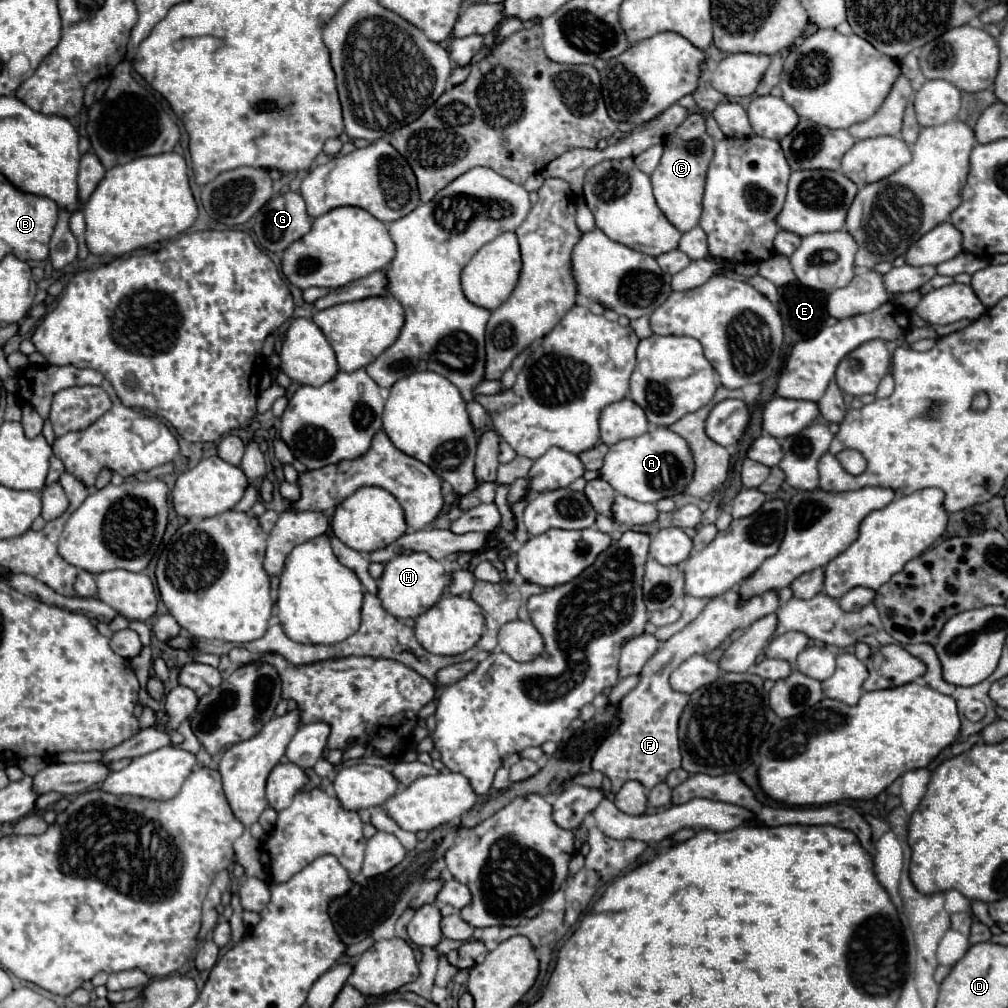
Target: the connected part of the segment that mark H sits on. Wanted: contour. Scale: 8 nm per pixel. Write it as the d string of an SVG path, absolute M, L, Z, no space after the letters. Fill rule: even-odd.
M407 553L407 555L397 555L389 563L385 563L383 577L377 581L379 583L379 599L383 607L397 619L407 619L407 617L419 617L427 609L431 609L441 593L445 591L449 577L441 565L441 561L435 561L427 553Z

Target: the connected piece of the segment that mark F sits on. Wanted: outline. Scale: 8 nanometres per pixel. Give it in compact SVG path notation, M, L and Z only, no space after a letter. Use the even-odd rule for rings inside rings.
M729 589L727 593L715 597L709 601L709 605L701 611L701 615L689 623L683 631L675 633L669 641L663 643L663 647L647 661L647 665L643 667L641 671L641 681L639 685L627 693L621 703L619 703L619 719L621 719L621 725L617 727L617 731L613 735L609 735L609 739L605 739L601 743L601 747L597 749L595 757L593 757L593 763L591 767L605 773L609 779L611 779L611 793L617 793L621 789L621 785L625 781L639 781L647 791L653 789L657 783L665 781L665 777L669 775L669 771L679 769L681 767L681 750L678 738L678 722L681 716L681 711L683 707L687 705L689 701L689 695L679 695L677 691L671 689L669 685L669 673L679 665L683 663L685 659L689 659L691 655L697 655L697 653L709 653L713 651L715 647L719 647L731 633L733 629L747 629L749 625L753 625L757 619L765 617L765 615L771 615L775 613L779 607L779 591L765 591L763 595L755 595L755 597L749 597L747 601L741 599L741 593L737 589Z

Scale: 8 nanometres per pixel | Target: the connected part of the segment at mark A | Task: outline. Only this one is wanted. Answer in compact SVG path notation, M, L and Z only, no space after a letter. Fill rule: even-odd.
M657 427L653 433L643 433L635 439L623 439L611 445L599 475L625 497L641 503L657 503L663 497L683 493L685 485L689 485L689 481L693 479L693 469L695 465L689 443L669 427Z

